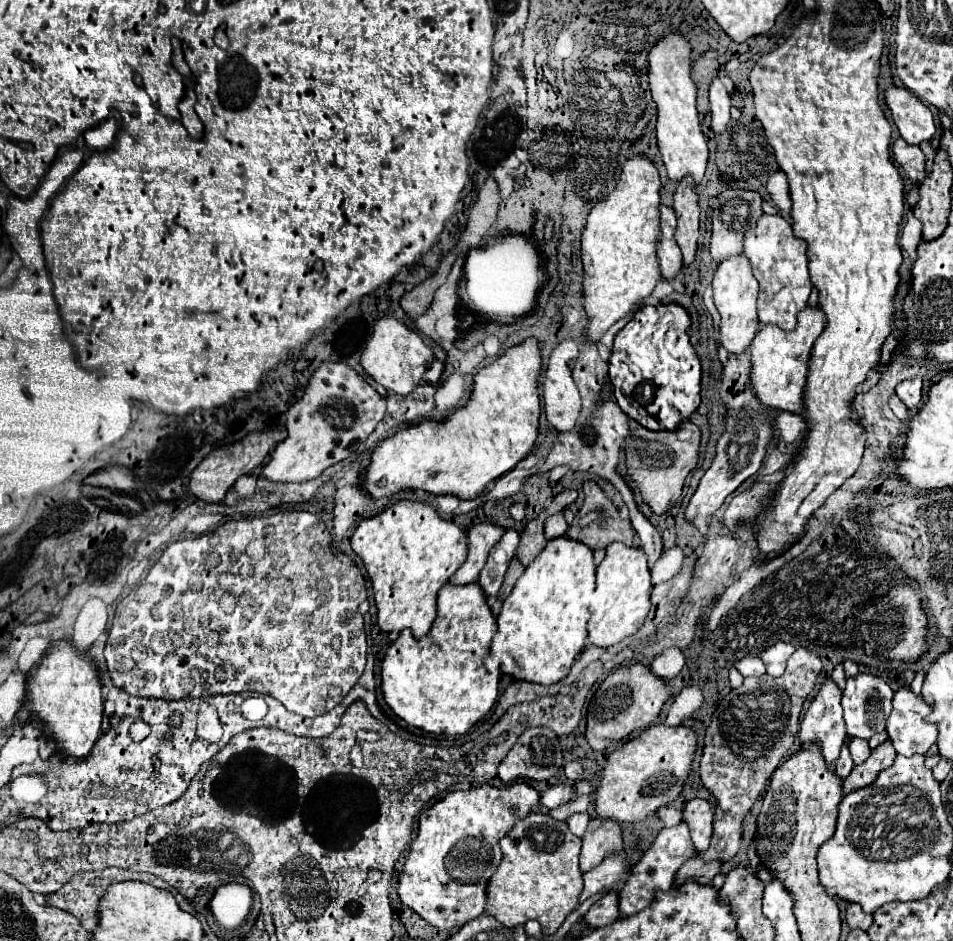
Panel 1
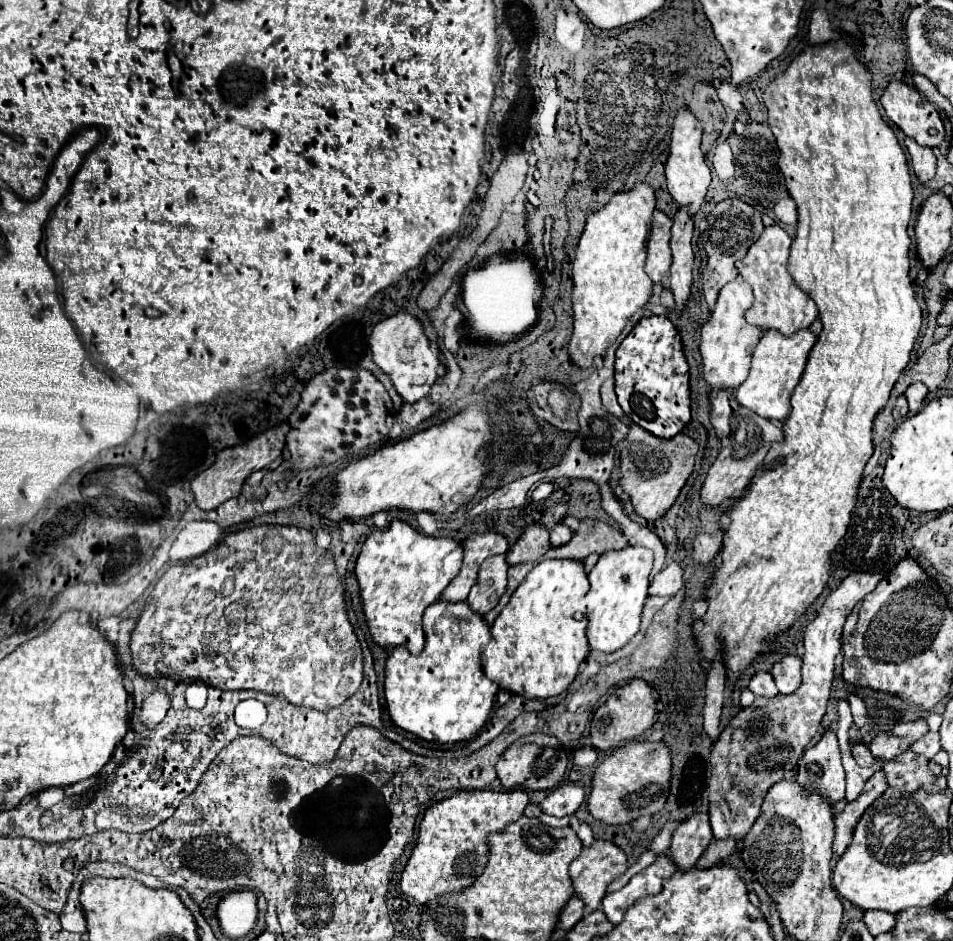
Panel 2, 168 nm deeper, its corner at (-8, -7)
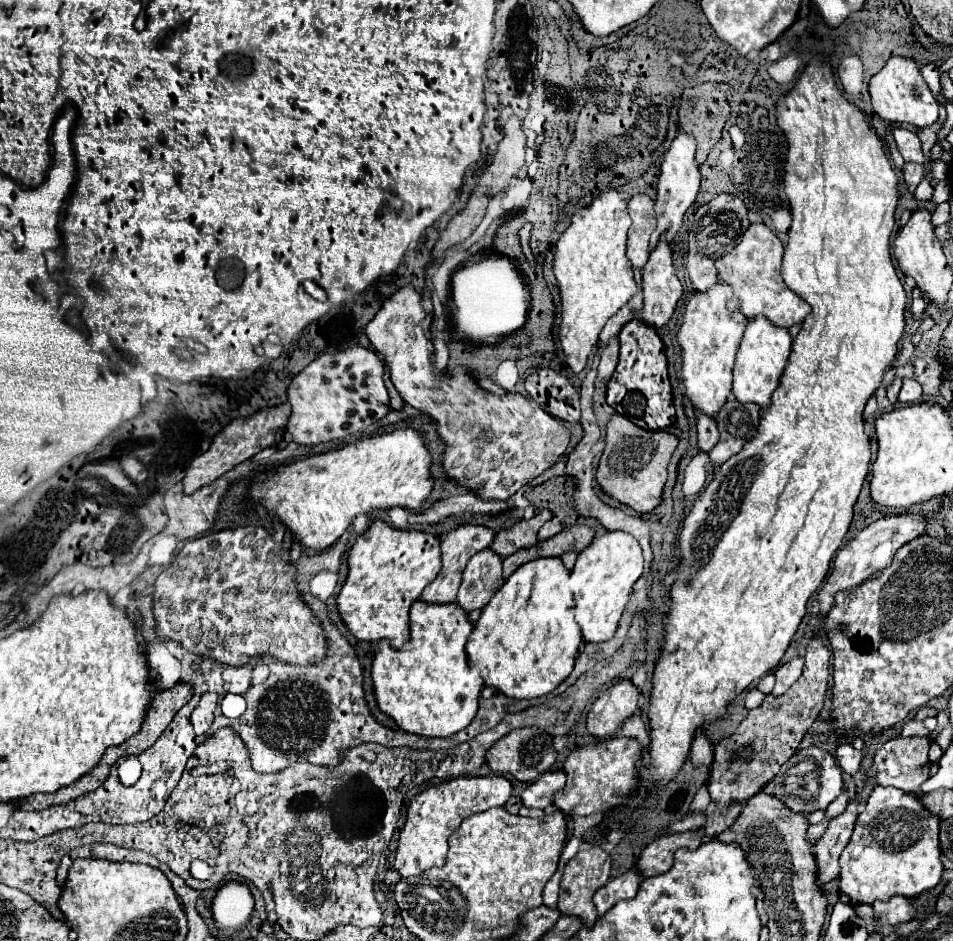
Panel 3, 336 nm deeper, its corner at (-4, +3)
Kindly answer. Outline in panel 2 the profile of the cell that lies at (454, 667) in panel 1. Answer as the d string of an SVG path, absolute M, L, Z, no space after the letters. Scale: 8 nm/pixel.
M433 602L423 614L423 632L425 632L425 648L419 656L411 656L407 648L395 647L385 664L385 702L391 720L405 732L411 732L427 742L437 744L455 744L461 740L473 738L481 726L487 722L499 686L483 674L481 668L481 650L491 640L491 632L487 622L471 612L465 602Z

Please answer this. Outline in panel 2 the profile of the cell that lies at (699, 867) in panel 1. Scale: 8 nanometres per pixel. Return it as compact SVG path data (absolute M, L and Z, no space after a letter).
M711 838L711 844L699 858L697 868L709 868L709 866L715 866L717 862L725 862L735 852L735 844L737 844L735 838L723 838L723 840Z

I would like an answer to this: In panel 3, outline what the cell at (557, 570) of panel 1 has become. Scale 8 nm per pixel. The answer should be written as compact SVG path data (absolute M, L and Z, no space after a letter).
M537 558L537 560L531 560L527 564L523 564L521 568L517 568L511 578L507 578L507 582L501 586L499 592L495 592L495 596L489 600L489 604L483 608L481 612L481 618L477 620L475 624L475 630L473 634L469 636L469 642L467 642L467 658L469 658L469 666L471 668L477 668L485 680L485 686L495 686L499 692L503 692L505 696L511 696L511 698L539 698L539 696L545 696L549 694L551 690L555 690L573 670L573 664L575 664L575 658L577 658L577 652L579 652L579 644L583 642L583 636L579 632L579 626L575 622L575 614L569 612L573 608L573 596L571 596L571 588L567 586L569 582L569 576L571 576L571 570L563 564L561 558Z

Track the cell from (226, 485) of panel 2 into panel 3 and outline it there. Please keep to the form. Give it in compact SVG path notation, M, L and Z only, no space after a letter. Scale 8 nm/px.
M279 404L279 406L273 406L273 408L263 408L259 410L257 414L249 416L249 418L239 418L239 420L233 420L229 422L215 438L213 438L213 444L211 448L197 456L191 466L187 468L187 476L183 478L183 488L187 494L193 494L197 492L199 488L215 482L217 478L221 478L225 472L229 472L231 468L235 468L237 464L249 460L251 456L255 456L257 452L269 448L275 444L275 434L287 424L287 418L291 414L291 406L289 404Z

